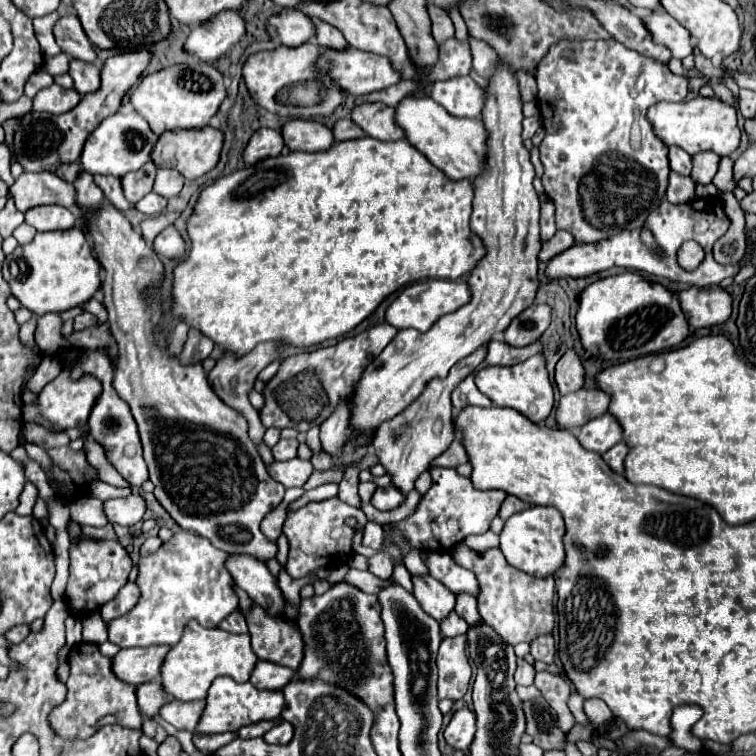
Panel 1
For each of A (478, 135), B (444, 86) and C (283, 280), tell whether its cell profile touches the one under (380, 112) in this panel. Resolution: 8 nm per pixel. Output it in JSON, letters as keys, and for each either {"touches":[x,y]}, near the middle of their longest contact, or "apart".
{"A":{"touches":[396,124]},"B":"apart","C":{"touches":[382,140]}}

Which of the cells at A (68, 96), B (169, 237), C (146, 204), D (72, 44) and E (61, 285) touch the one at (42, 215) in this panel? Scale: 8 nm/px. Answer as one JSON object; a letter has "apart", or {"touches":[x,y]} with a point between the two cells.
{"A":"apart","B":"apart","C":"apart","D":"apart","E":{"touches":[57,229]}}

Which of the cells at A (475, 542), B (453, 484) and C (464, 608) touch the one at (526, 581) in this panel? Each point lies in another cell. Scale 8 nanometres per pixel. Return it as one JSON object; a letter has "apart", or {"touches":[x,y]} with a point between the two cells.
{"A":{"touches":[476,550]},"B":{"touches":[455,547]},"C":{"touches":[479,611]}}

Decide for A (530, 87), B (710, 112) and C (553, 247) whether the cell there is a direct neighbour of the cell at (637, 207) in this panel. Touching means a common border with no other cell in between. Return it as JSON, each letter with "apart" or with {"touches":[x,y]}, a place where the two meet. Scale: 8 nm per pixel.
{"A":{"touches":[536,83]},"B":{"touches":[652,122]},"C":{"touches":[569,232]}}

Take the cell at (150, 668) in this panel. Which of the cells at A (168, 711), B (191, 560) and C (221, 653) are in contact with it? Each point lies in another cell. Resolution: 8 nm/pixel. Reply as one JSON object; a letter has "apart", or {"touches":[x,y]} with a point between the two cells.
{"A":"apart","B":{"touches":[145,646]},"C":{"touches":[163,661]}}

